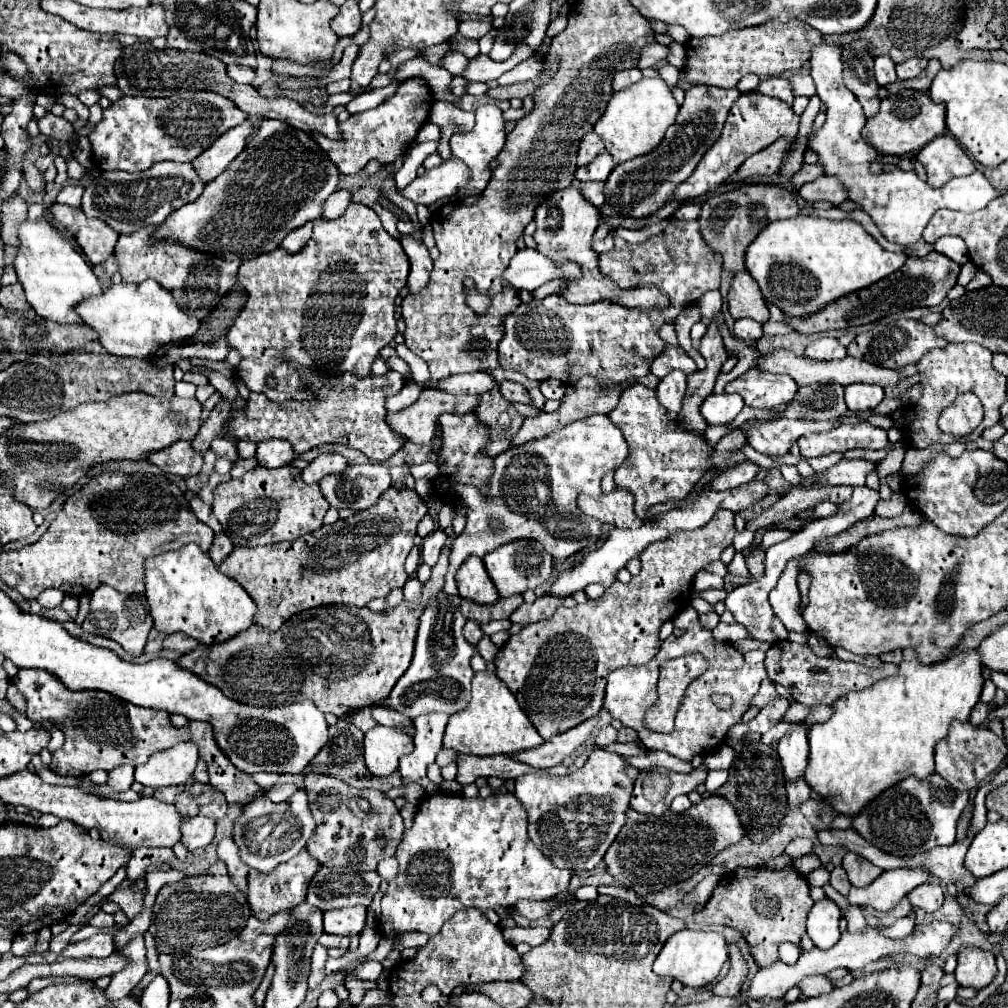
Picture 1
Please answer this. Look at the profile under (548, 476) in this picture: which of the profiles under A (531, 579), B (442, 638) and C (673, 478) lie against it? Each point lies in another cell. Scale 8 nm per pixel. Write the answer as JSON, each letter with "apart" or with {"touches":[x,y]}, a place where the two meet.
{"A":{"touches":[526,538]},"B":{"touches":[449,594]},"C":{"touches":[624,440]}}

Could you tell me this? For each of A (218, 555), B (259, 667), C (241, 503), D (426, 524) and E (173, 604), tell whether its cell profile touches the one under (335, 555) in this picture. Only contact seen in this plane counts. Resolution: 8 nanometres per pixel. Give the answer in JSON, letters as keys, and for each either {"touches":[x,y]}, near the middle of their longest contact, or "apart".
{"A":{"touches":[226,555]},"B":{"touches":[307,610]},"C":{"touches":[278,542]},"D":{"touches":[418,522]},"E":{"touches":[242,588]}}

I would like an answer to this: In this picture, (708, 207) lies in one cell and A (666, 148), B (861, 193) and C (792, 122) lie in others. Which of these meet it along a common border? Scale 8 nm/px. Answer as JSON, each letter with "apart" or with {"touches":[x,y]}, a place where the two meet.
{"A":"apart","B":"apart","C":{"touches":[710,194]}}

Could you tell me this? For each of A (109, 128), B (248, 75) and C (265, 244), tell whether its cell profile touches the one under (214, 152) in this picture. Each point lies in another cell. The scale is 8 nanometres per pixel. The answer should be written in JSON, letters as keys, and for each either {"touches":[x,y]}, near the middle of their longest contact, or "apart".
{"A":{"touches":[218,137]},"B":"apart","C":{"touches":[234,158]}}

